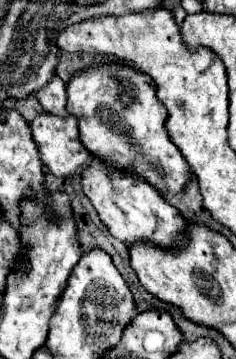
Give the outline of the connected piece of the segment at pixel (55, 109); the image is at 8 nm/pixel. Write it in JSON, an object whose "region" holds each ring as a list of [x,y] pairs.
{"region":[[[54,77],[48,87],[36,91],[36,99],[40,101],[42,109],[50,115],[58,115],[58,117],[68,117],[70,113],[66,111],[66,85]]]}

